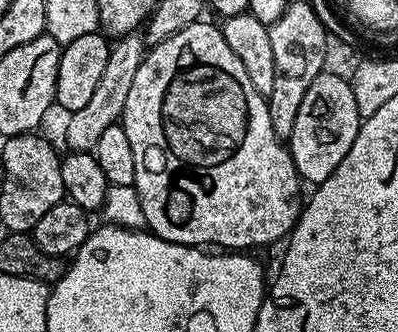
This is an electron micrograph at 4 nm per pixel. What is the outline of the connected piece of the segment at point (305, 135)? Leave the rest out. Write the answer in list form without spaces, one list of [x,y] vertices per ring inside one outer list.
[[[324,70],[320,76],[313,78],[313,86],[305,90],[305,98],[297,109],[297,122],[289,137],[291,157],[297,166],[300,177],[311,186],[318,186],[341,166],[341,158],[349,154],[353,138],[357,138],[361,117],[357,102],[353,99],[350,79],[334,76],[331,70]]]

